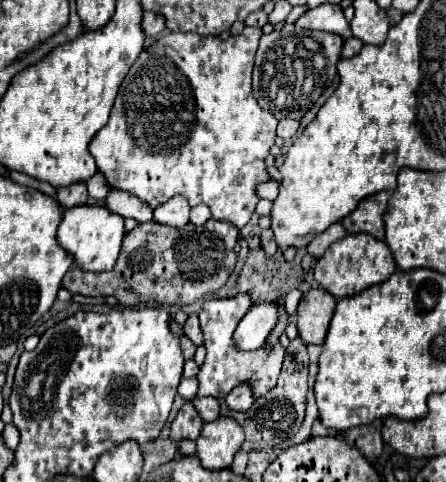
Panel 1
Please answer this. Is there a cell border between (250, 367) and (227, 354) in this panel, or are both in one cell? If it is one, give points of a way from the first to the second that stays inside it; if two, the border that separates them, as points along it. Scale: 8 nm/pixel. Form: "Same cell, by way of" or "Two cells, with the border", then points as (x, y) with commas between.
Same cell, by way of (240, 360)

